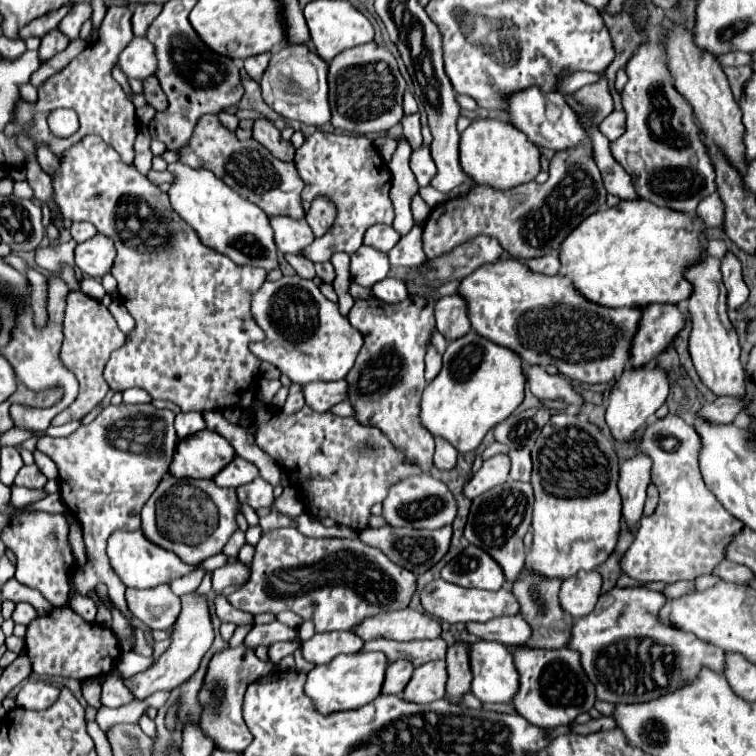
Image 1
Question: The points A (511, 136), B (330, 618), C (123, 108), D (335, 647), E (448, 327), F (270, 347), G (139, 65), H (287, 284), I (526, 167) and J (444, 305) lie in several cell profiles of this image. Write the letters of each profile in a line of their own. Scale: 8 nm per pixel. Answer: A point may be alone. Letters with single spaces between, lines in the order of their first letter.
A I
B
C
D
E J
F H
G

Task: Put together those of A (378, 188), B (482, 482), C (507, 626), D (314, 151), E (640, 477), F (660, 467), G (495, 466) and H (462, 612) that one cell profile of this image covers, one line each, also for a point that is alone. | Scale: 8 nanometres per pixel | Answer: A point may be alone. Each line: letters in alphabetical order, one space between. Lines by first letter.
A D
B G
C
E
F
H

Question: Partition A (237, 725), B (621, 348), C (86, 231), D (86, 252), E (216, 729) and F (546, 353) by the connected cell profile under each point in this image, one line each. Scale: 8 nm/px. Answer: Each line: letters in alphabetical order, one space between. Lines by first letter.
A E
B F
C
D

